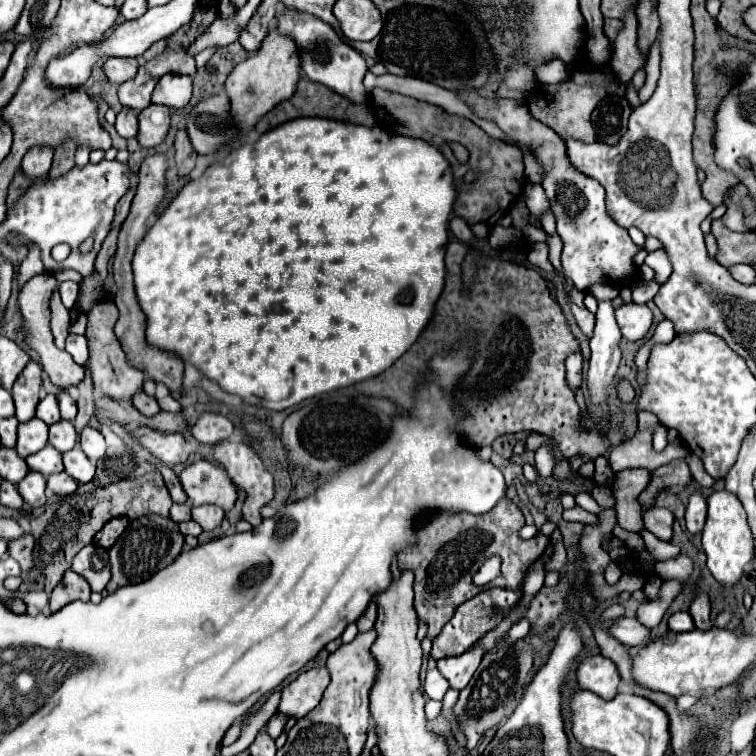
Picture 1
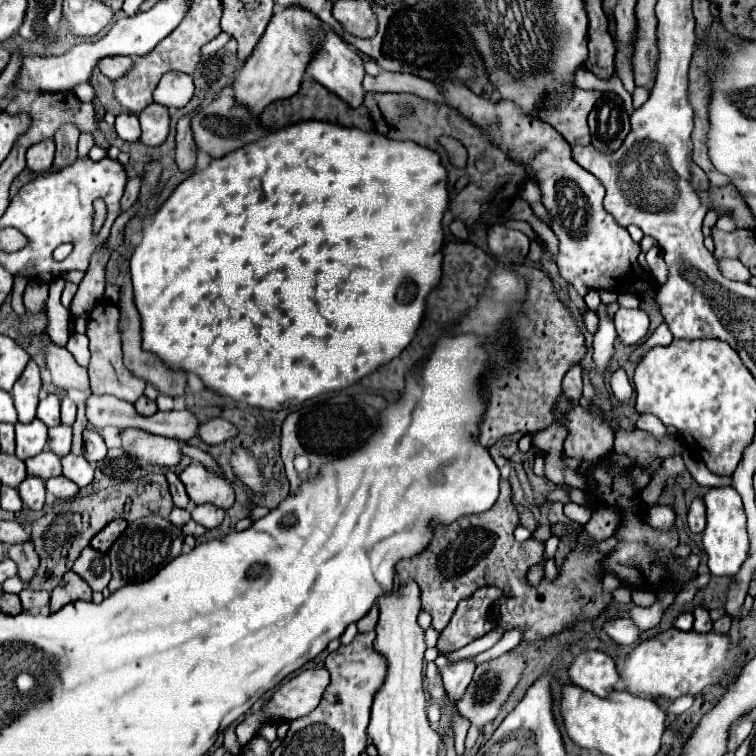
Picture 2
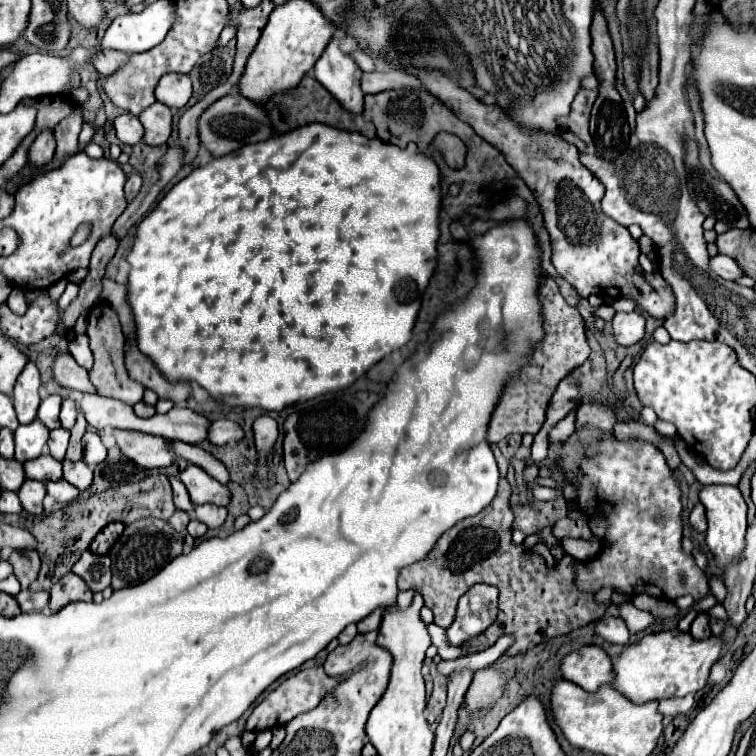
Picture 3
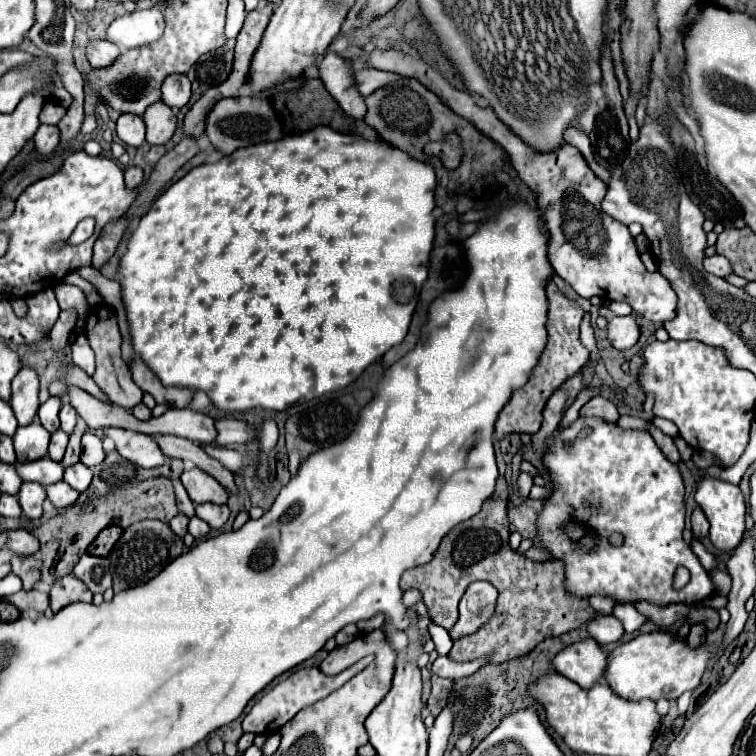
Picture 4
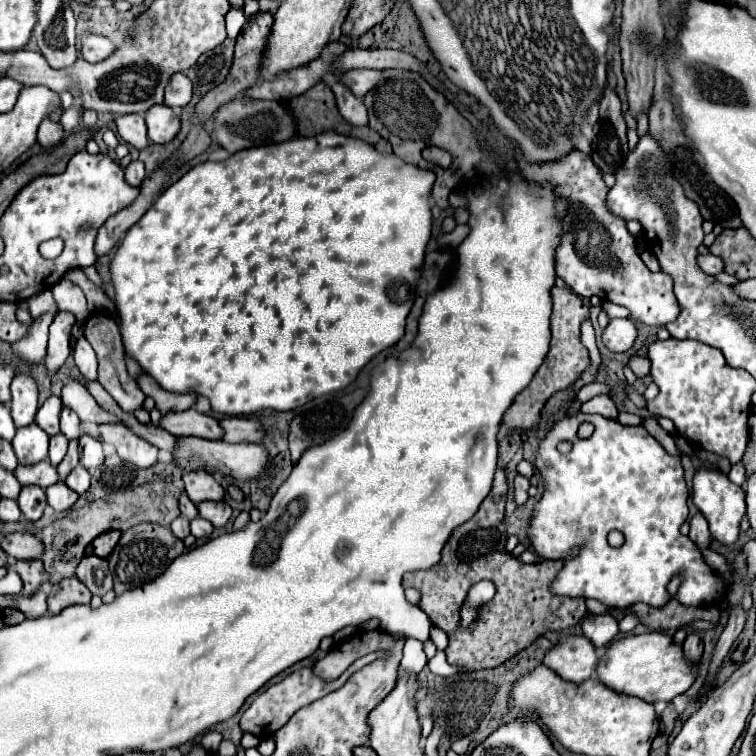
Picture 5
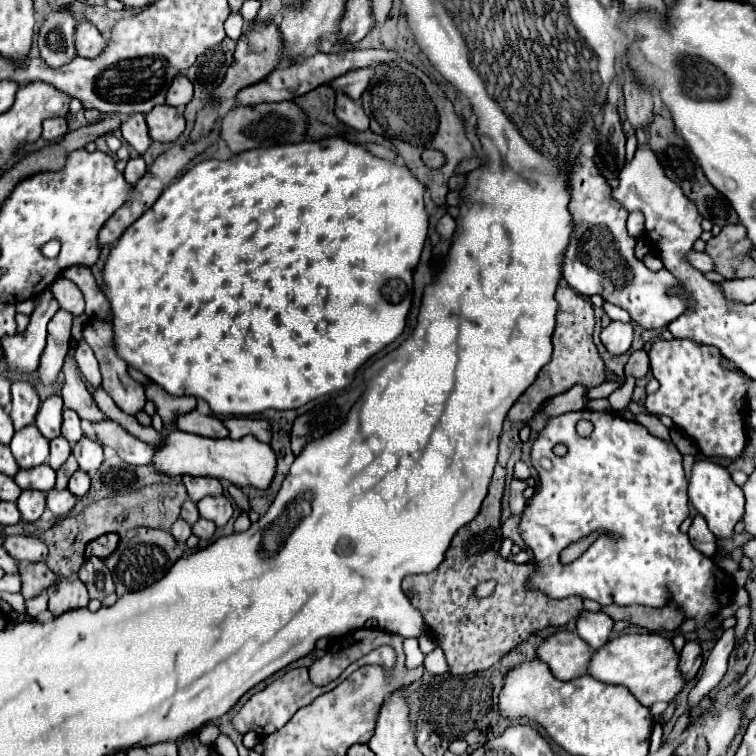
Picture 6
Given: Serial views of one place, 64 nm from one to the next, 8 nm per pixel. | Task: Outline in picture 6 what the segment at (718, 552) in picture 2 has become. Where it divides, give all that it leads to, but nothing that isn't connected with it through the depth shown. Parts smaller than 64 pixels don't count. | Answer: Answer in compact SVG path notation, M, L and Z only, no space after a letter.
M708 460L696 462L692 468L690 484L688 484L688 496L690 496L690 502L694 504L694 508L706 518L708 528L716 538L734 536L734 526L744 514L744 494L742 494L742 488L732 482L726 468L714 464L714 462L708 462Z

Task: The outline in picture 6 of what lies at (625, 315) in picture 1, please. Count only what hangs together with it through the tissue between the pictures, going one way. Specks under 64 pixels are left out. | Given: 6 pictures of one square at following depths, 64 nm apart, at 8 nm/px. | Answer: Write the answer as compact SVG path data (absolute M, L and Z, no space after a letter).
M610 322L610 326L606 326L602 330L600 340L610 354L624 354L626 350L630 350L632 336L634 336L634 328L630 322L628 324L626 322Z

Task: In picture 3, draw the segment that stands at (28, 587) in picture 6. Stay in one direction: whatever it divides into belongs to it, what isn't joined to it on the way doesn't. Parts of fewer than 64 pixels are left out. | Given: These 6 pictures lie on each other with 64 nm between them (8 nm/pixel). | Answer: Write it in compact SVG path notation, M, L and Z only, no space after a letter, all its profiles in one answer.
M24 550L24 552L12 552L10 562L14 566L14 576L20 580L22 588L28 588L30 582L36 580L38 570L40 570L40 556L34 550Z

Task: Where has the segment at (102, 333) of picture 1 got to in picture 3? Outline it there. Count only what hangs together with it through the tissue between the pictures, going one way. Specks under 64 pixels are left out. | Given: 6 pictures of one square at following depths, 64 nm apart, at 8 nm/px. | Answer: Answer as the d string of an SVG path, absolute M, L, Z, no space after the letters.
M98 302L92 306L92 310L88 312L88 330L86 330L88 338L90 338L90 350L94 354L94 366L90 370L90 380L96 388L96 392L100 396L110 396L116 400L122 400L130 406L134 406L136 402L142 400L144 394L144 386L138 384L136 380L132 380L124 368L124 334L122 334L122 326L118 320L116 310L108 304L108 302Z

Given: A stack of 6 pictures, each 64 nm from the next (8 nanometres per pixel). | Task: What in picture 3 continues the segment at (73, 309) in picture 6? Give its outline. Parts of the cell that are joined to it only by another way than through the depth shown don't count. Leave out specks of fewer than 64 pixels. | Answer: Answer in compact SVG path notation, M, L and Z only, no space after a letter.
M68 282L68 286L66 286L64 294L62 294L62 296L60 296L60 300L58 300L58 306L60 306L60 308L68 308L68 304L76 298L76 294L78 294L78 284Z

